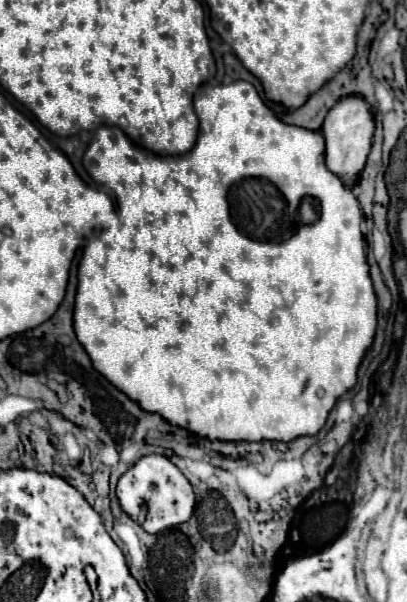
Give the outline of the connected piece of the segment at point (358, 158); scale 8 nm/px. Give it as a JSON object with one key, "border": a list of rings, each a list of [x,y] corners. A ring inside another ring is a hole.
{"border":[[[351,94],[341,98],[327,114],[323,128],[321,128],[325,142],[327,142],[327,168],[335,174],[339,174],[349,186],[355,184],[359,172],[365,166],[365,160],[371,150],[371,138],[375,132],[375,120],[371,114],[369,104],[363,96]]]}

